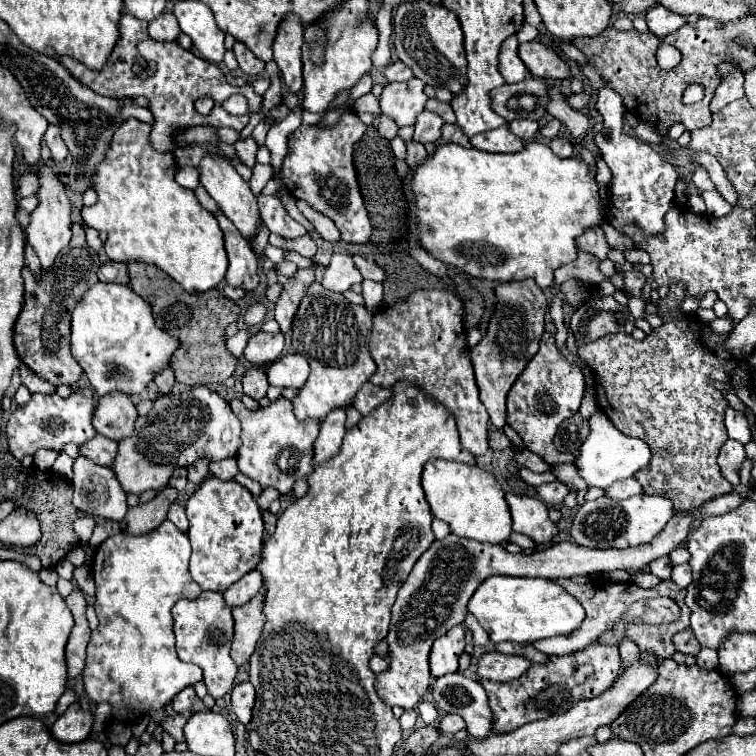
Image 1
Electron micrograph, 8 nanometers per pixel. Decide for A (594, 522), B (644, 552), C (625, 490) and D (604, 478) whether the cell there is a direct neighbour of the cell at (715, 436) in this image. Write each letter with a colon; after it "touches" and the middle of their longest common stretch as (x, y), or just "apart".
A: touches (663, 496)
B: touches (703, 502)
C: touches (639, 483)
D: touches (629, 436)

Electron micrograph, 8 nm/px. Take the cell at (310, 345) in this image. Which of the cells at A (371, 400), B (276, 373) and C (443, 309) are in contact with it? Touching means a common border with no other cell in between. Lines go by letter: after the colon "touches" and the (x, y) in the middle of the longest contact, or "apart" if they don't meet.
A: touches (356, 392)
B: touches (308, 366)
C: touches (369, 350)

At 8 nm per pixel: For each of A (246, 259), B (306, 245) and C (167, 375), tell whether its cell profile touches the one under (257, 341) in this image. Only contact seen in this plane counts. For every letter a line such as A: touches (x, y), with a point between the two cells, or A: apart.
A: apart
B: apart
C: apart

